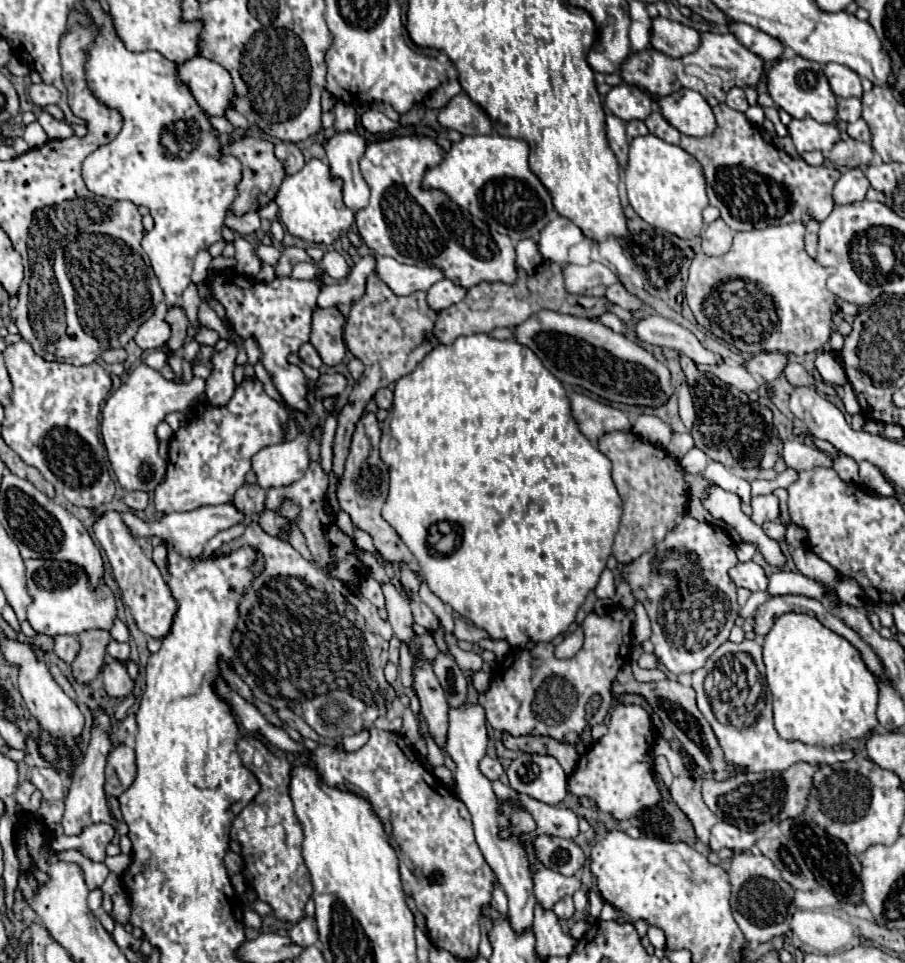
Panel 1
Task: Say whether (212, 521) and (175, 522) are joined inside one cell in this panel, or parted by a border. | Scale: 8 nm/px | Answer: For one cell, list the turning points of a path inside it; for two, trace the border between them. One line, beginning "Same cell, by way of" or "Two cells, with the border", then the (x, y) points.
Same cell, by way of (194, 522)

